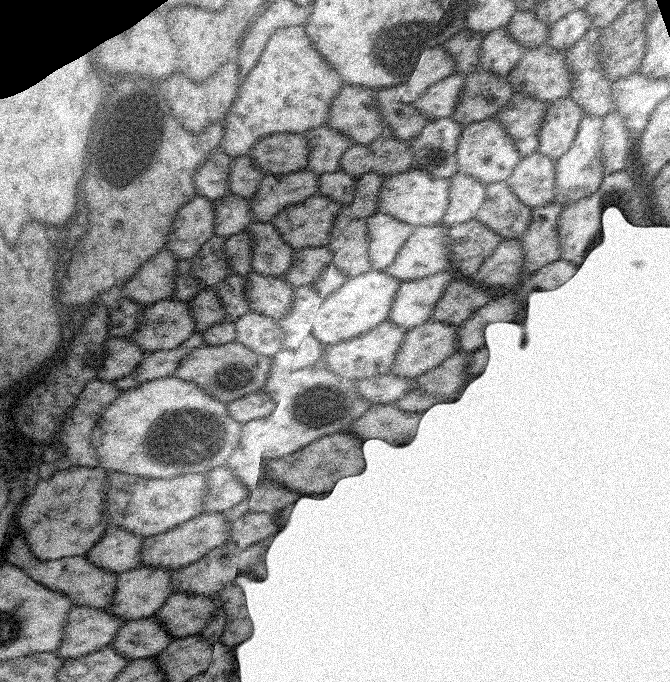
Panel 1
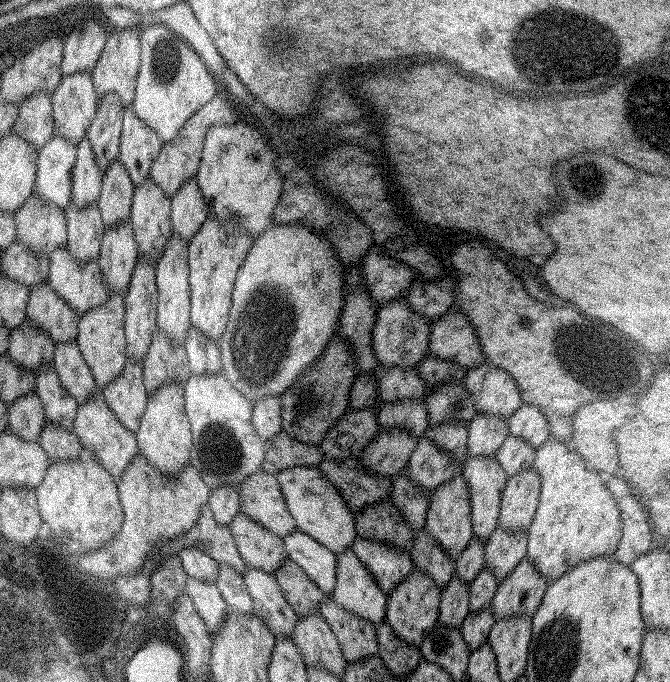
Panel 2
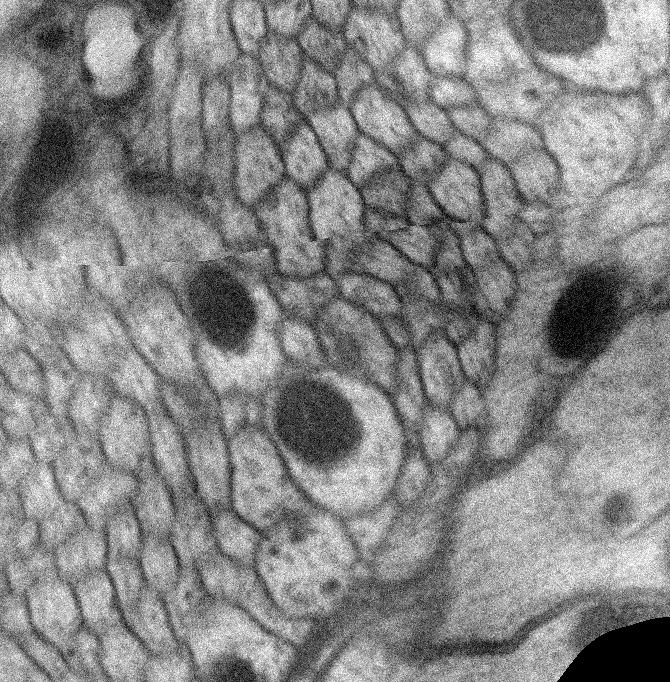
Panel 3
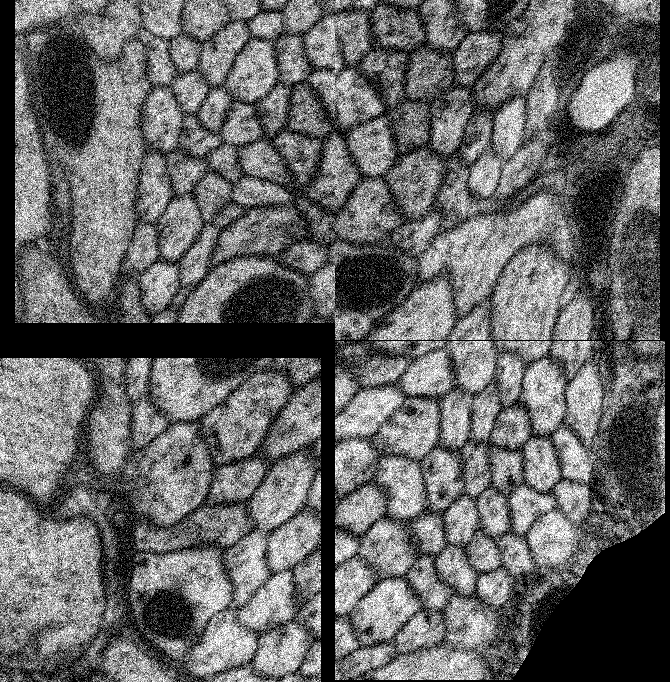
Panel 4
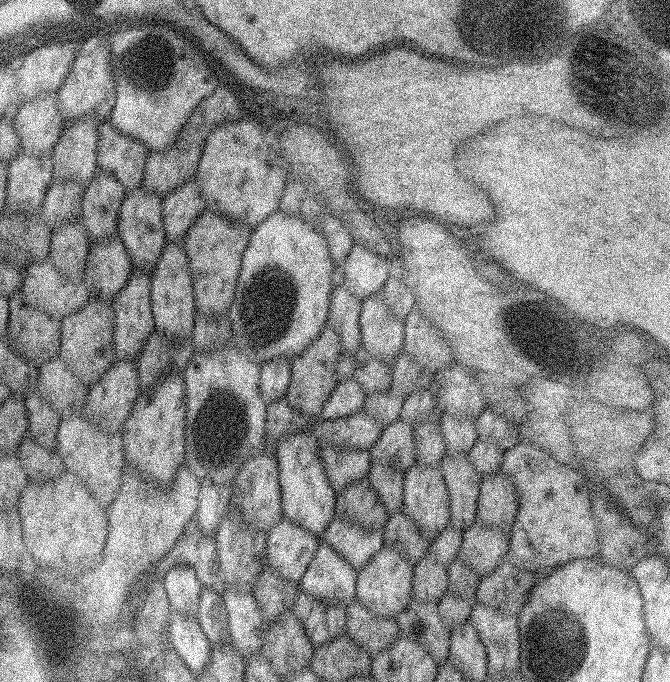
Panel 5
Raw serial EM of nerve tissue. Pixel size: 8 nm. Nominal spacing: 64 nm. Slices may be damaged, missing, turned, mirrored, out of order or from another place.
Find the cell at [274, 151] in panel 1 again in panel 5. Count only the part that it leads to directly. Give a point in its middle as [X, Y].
[498, 499]

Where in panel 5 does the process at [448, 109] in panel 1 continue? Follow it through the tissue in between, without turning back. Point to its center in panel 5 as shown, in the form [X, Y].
[467, 653]

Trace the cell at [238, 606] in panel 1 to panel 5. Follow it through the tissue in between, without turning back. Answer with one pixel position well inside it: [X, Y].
[44, 287]

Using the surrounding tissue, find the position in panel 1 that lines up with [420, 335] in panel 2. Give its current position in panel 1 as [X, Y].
[166, 310]

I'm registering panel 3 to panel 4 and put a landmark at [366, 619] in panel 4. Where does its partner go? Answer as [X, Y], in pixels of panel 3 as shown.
[61, 616]

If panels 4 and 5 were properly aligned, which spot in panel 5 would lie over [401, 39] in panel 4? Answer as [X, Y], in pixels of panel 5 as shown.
[330, 651]

